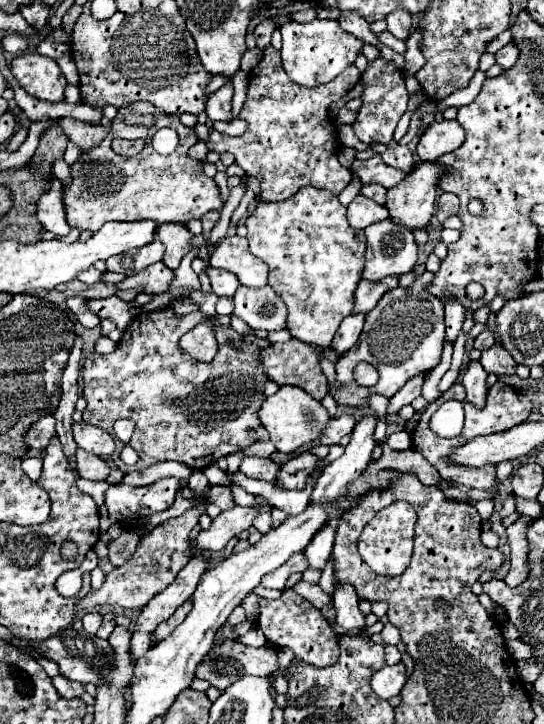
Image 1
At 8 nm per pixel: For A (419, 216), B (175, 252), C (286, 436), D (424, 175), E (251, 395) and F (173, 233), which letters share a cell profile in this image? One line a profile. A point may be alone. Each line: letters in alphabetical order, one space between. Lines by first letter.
A D
B F
C
E

